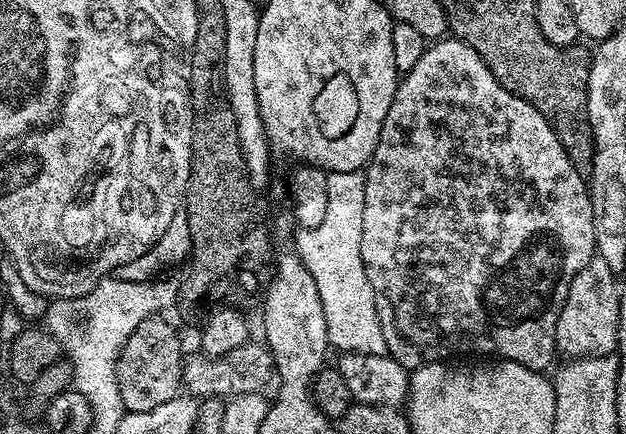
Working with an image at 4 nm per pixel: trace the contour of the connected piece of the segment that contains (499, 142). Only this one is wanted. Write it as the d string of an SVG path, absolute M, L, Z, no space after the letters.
M446 36L431 41L416 68L401 75L396 96L380 128L380 140L376 140L374 154L365 163L364 173L364 228L360 232L360 260L364 260L364 272L368 276L368 284L372 284L386 353L407 372L429 362L453 359L453 354L470 354L473 350L482 354L478 356L497 356L529 370L545 371L545 366L556 358L556 320L560 320L564 300L568 300L568 288L572 288L576 272L580 272L580 268L584 268L584 264L588 264L596 254L587 179L574 167L568 152L564 152L548 120L544 120L532 104L501 86L482 57L467 42Z

